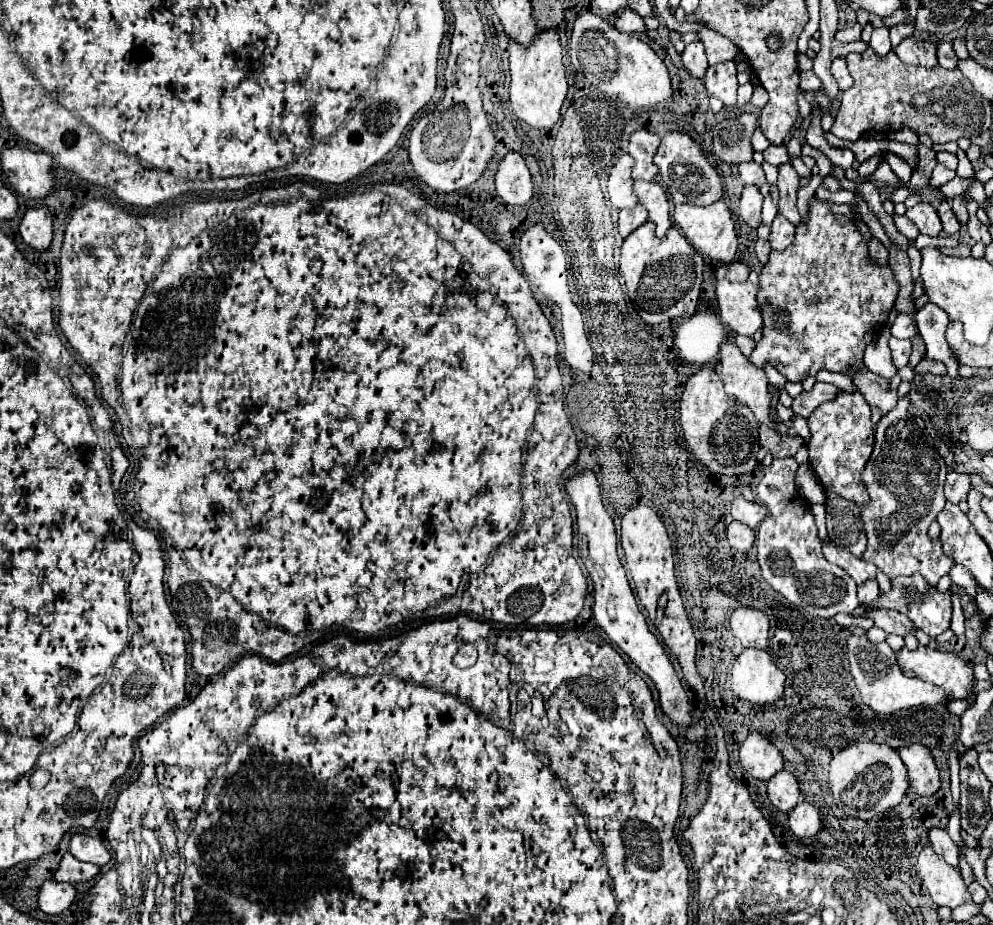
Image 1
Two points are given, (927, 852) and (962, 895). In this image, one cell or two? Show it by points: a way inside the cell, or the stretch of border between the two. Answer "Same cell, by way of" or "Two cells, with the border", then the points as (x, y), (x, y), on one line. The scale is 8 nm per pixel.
Same cell, by way of (943, 876)

